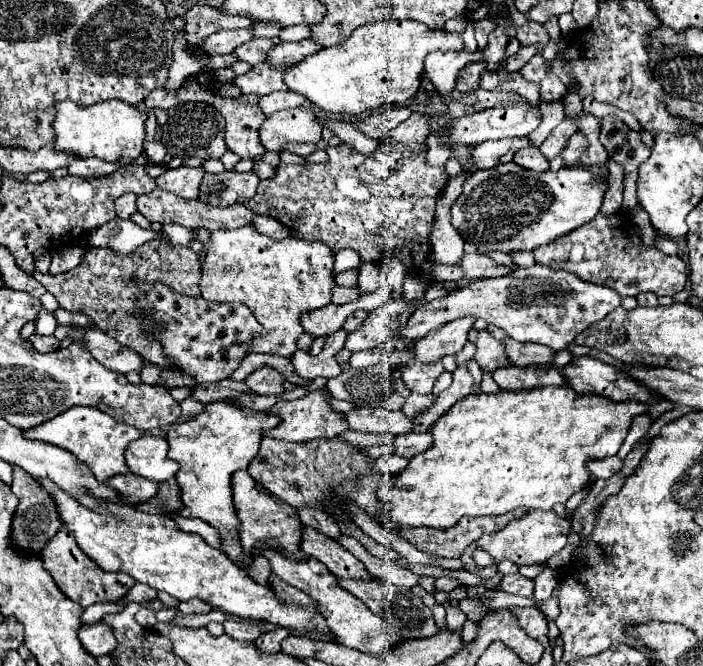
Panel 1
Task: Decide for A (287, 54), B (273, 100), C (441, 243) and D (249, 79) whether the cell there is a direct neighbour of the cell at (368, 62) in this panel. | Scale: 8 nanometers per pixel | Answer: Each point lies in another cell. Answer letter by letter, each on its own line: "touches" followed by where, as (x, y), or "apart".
A: touches (304, 58)
B: touches (297, 93)
C: apart
D: touches (284, 80)

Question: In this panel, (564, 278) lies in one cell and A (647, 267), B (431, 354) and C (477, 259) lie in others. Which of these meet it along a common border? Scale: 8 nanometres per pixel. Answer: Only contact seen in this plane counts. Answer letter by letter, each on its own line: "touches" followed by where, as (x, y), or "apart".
A: touches (580, 278)
B: touches (442, 326)
C: touches (488, 277)

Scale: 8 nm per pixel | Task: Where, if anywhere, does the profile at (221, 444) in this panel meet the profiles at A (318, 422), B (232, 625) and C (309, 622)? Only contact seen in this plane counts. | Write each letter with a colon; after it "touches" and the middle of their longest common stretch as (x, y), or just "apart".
A: touches (273, 427)
B: apart
C: touches (230, 559)

